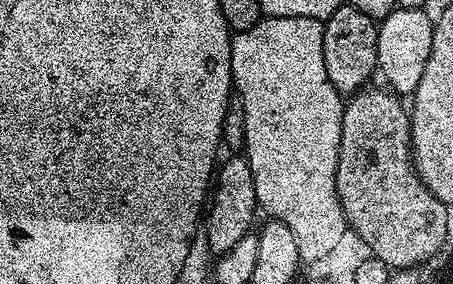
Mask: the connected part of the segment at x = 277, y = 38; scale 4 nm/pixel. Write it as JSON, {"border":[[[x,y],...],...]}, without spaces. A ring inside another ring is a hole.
{"border":[[[264,16],[249,31],[235,33],[231,38],[231,80],[233,89],[244,104],[245,137],[244,150],[249,167],[253,171],[253,187],[255,199],[260,210],[267,212],[268,218],[285,223],[288,233],[297,239],[297,251],[300,262],[323,261],[343,241],[343,236],[349,233],[347,216],[337,195],[337,159],[341,143],[341,127],[343,126],[344,98],[335,90],[329,75],[325,71],[325,51],[323,50],[323,21],[317,17],[268,17]]]}

